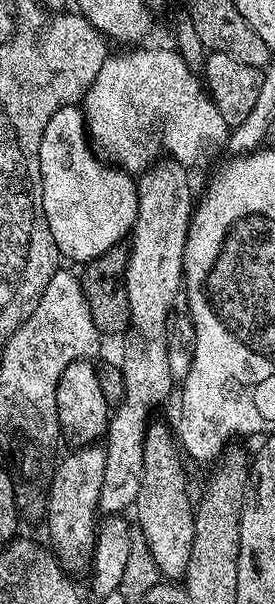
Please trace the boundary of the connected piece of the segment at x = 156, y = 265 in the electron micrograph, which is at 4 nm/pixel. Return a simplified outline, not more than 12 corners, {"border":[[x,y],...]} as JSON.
{"border":[[188,167],[138,179],[123,283],[125,396],[105,435],[100,511],[135,505],[145,432],[171,394],[193,198]]}

